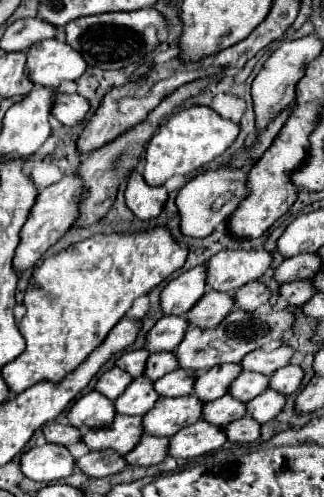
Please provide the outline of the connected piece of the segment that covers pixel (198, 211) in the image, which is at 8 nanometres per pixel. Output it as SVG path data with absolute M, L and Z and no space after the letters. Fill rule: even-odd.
M226 166L218 168L218 170L208 170L196 178L192 178L176 196L176 206L178 206L178 214L180 214L180 232L184 236L190 238L206 238L212 234L212 230L228 220L228 216L236 210L236 206L240 204L240 200L246 196L246 174L248 174L250 166L244 166L242 170L230 170ZM218 198L226 198L222 208L212 210L214 202Z

